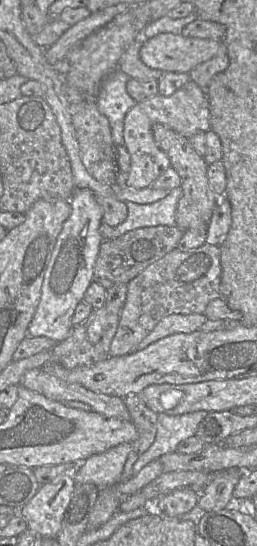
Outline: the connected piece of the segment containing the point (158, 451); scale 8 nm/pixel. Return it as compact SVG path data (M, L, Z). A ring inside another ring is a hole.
M196 411L183 415L157 414L157 433L154 443L135 462L131 473L137 473L150 462L163 455L176 452L181 441L196 436L200 423L208 415L206 411Z

